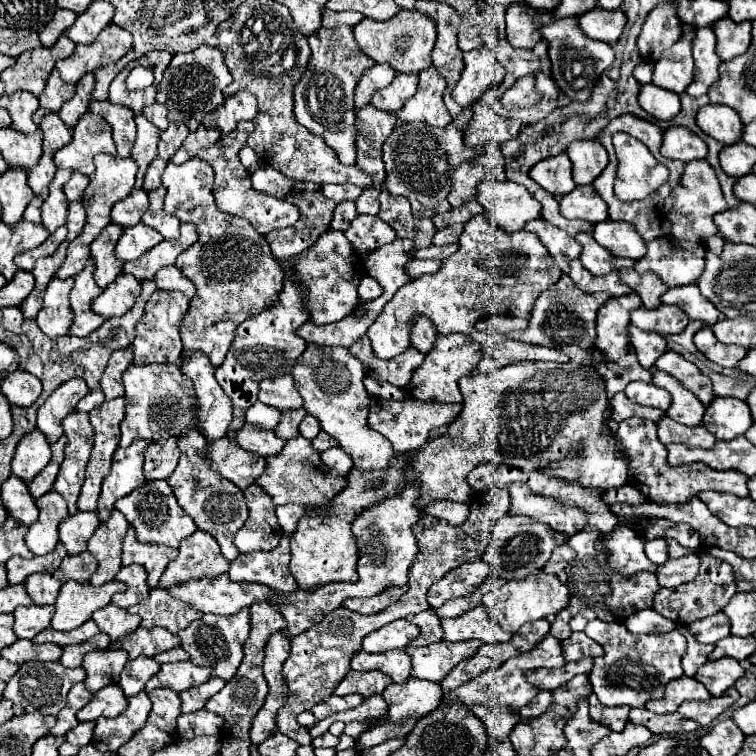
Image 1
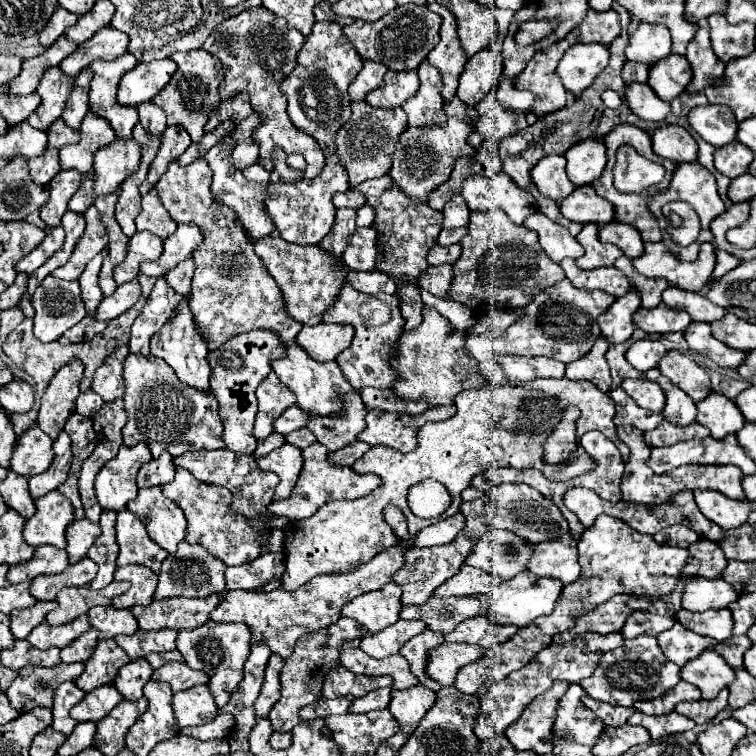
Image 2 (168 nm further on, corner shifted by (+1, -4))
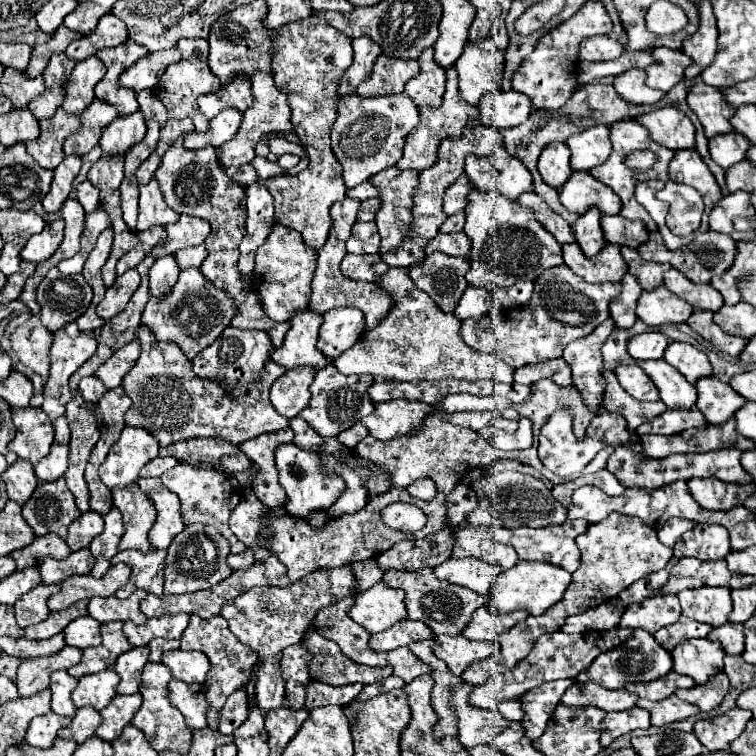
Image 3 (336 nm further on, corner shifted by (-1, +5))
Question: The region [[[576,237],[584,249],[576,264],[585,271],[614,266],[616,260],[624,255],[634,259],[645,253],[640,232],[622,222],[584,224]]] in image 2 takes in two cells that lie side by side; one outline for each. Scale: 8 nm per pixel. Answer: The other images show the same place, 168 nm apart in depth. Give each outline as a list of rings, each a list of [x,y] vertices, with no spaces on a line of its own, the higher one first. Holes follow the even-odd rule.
[[[612,221],[599,225],[598,238],[602,244],[614,244],[630,259],[645,253],[640,232],[637,228],[622,222]]]
[[[584,224],[577,234],[577,240],[584,249],[583,256],[576,261],[581,270],[590,271],[597,268],[608,268],[616,264],[623,251],[614,244],[602,244],[598,238],[598,224]]]

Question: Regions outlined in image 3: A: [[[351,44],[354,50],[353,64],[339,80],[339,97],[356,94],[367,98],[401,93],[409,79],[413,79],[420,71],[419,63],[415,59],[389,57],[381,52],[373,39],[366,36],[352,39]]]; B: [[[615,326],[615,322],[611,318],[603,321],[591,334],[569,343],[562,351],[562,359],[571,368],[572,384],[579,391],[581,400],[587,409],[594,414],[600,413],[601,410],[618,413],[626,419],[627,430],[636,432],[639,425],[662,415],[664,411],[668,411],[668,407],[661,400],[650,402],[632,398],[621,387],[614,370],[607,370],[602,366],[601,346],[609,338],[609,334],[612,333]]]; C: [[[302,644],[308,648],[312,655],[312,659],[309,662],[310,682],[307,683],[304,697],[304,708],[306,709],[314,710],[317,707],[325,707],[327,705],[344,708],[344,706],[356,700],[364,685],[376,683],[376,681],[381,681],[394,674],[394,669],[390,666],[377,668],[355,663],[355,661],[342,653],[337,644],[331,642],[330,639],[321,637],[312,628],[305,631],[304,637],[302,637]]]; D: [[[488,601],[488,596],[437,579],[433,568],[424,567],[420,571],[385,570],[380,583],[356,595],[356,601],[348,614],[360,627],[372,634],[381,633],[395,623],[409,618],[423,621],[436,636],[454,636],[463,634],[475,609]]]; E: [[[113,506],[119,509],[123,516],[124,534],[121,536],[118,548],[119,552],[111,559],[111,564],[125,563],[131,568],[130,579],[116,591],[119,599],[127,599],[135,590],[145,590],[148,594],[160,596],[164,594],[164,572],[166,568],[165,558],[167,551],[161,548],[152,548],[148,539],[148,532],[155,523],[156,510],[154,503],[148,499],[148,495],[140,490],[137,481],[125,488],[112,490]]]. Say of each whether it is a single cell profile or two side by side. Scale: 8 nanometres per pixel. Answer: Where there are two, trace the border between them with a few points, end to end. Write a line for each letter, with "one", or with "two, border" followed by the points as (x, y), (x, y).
A: two, border (381, 53), (374, 59), (370, 73), (355, 89), (355, 93)
B: two, border (603, 367), (600, 370), (600, 375), (605, 381), (601, 397), (601, 409)
C: two, border (310, 679), (315, 678), (331, 685), (342, 685), (352, 682), (360, 682), (363, 685)
D: two, border (381, 580), (388, 586), (400, 588), (404, 592), (403, 600), (408, 617)
E: two, border (152, 548), (146, 551), (138, 549), (120, 550)

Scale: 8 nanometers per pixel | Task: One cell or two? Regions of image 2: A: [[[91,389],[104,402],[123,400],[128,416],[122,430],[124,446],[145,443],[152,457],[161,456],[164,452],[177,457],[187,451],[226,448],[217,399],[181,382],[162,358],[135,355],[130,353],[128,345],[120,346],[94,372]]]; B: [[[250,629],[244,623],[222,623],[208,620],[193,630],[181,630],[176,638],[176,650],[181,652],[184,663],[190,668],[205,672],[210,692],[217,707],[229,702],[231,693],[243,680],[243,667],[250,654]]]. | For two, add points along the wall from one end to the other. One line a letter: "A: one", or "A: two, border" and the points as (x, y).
A: two, border (130, 353), (122, 364), (122, 398)
B: one

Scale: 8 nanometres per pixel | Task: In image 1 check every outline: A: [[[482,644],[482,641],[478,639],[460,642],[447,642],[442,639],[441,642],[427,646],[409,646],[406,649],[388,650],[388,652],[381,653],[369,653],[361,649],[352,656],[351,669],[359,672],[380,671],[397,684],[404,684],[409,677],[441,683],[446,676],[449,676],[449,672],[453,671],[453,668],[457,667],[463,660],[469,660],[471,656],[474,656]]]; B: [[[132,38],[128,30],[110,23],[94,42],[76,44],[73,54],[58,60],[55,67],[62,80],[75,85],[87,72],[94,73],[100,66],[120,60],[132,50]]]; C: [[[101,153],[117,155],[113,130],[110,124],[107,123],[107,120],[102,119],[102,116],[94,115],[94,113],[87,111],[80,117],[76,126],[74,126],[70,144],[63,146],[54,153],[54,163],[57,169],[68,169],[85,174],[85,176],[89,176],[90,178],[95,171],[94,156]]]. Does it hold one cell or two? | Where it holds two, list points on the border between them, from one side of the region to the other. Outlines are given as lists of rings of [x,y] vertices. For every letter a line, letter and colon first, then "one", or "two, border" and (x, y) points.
A: two, border (405, 649), (410, 658), (411, 676)
B: one
C: one

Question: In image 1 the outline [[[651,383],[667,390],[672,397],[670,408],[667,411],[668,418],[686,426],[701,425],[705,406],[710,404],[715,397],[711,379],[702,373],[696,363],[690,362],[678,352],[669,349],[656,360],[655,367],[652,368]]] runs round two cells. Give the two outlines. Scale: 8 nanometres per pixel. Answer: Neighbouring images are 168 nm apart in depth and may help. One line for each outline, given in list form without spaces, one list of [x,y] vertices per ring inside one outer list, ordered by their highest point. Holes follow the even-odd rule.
[[[669,350],[664,352],[655,362],[655,369],[663,370],[666,374],[677,378],[682,385],[690,390],[705,406],[715,397],[711,379],[702,373],[695,362]]]
[[[652,368],[651,383],[667,390],[672,397],[667,411],[668,418],[686,426],[701,425],[705,414],[704,405],[677,378],[666,374],[663,370]]]

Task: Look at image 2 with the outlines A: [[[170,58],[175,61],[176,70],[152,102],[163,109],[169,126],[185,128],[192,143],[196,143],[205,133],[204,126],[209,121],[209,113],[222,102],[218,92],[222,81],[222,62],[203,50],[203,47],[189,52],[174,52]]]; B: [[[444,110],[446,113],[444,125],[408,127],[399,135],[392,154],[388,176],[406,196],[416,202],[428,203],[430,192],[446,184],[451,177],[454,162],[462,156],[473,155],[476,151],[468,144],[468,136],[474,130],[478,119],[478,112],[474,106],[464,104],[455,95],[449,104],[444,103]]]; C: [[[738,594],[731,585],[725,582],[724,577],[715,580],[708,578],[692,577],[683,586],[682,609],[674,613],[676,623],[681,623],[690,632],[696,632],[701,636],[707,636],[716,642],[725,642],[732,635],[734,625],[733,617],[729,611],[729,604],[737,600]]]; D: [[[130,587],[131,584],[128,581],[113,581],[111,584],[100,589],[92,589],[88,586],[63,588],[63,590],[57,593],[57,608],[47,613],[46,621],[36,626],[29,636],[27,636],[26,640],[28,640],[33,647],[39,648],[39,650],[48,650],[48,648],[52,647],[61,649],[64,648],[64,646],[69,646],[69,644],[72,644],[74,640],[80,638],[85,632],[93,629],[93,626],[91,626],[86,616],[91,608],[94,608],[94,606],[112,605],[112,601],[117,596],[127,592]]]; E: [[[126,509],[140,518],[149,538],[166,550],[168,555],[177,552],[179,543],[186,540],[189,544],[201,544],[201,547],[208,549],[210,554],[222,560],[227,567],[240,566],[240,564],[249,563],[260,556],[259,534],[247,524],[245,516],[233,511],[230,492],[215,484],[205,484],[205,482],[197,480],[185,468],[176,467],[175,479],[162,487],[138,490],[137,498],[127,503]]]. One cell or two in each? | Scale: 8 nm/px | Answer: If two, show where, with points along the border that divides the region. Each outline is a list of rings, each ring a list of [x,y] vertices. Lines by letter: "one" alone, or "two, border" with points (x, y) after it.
A: one
B: one
C: two, border (727, 607), (709, 608), (705, 611), (682, 609)
D: two, border (85, 615), (79, 615), (62, 625), (51, 625), (45, 621)
E: two, border (162, 487), (161, 492), (183, 512), (186, 520), (185, 539)

